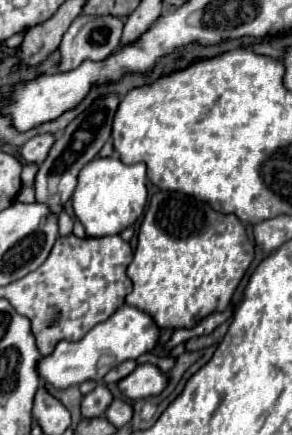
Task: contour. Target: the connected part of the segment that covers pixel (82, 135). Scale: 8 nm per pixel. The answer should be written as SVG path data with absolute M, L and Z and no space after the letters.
M108 92L100 98L96 98L88 110L78 114L68 124L64 134L56 138L56 142L50 148L46 160L42 164L38 164L38 174L36 174L36 180L34 180L36 200L48 204L52 212L60 214L62 204L72 196L72 192L76 188L78 174L80 174L82 166L86 166L86 162L94 160L98 156L100 148L104 146L104 142L110 138L112 118L114 118L114 112L118 108L118 102L120 102L120 98L114 92Z

